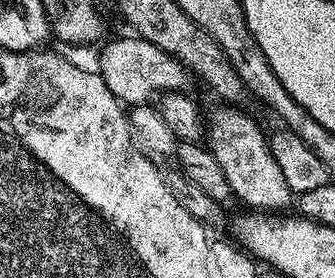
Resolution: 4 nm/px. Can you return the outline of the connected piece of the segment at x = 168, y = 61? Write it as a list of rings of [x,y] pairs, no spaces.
[[[138,36],[130,37],[113,39],[99,54],[97,72],[105,80],[109,92],[113,92],[115,98],[124,104],[147,104],[156,96],[174,94],[188,89],[187,66],[169,52],[157,48],[157,44],[147,42]]]

